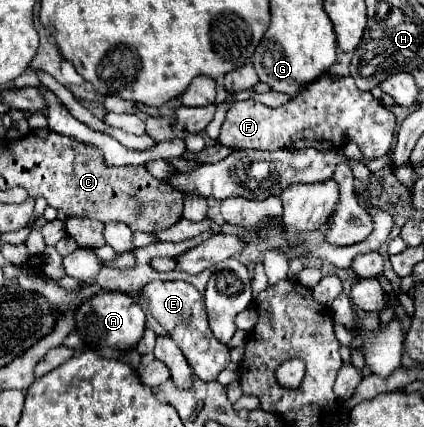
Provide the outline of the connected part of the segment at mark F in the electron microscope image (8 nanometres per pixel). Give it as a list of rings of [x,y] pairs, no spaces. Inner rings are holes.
[[[323,74],[289,102],[279,108],[269,108],[255,100],[235,102],[227,110],[227,120],[221,128],[221,144],[233,150],[301,150],[317,148],[331,150],[341,148],[345,138],[355,140],[367,160],[385,156],[395,134],[395,114],[389,112],[371,92],[363,92],[355,86],[351,76]]]

